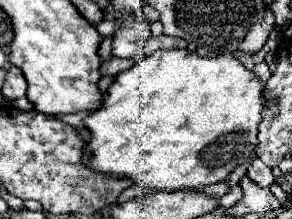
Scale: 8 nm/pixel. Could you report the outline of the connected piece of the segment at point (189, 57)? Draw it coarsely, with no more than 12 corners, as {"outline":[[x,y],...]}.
{"outline":[[159,49],[85,117],[85,163],[145,187],[225,181],[261,79]]}

